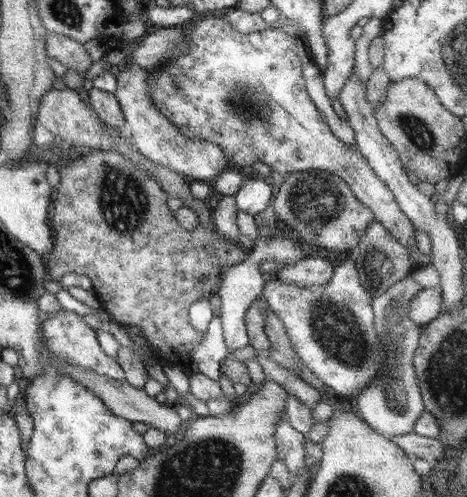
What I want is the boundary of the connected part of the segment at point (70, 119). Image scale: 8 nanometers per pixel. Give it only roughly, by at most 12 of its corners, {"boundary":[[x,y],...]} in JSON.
{"boundary":[[52,88],[36,115],[53,145],[101,149],[104,123],[76,90]]}

